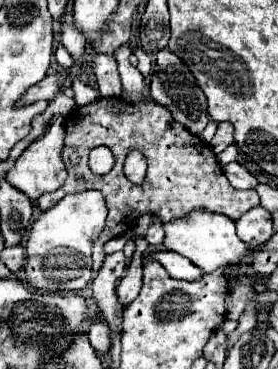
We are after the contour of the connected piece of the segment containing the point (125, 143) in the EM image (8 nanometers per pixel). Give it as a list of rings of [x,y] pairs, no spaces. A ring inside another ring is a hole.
[[[98,97],[96,101],[88,105],[76,107],[72,111],[72,123],[66,127],[66,145],[62,151],[62,159],[68,167],[68,179],[54,193],[42,195],[38,199],[38,207],[42,211],[54,207],[64,197],[64,193],[76,193],[84,189],[102,191],[108,205],[108,219],[106,219],[104,231],[100,233],[100,237],[96,239],[92,247],[94,271],[98,271],[104,263],[104,257],[106,257],[104,243],[122,235],[128,229],[128,225],[132,229],[136,225],[136,219],[146,213],[154,213],[164,223],[168,223],[200,207],[212,213],[222,213],[230,217],[232,221],[238,221],[240,215],[244,215],[248,209],[260,205],[256,189],[248,189],[248,191],[234,189],[228,183],[226,175],[222,173],[222,167],[216,161],[216,155],[210,149],[210,145],[206,145],[196,135],[188,133],[184,125],[172,119],[168,109],[164,109],[162,105],[150,99],[140,101],[140,105],[130,105],[124,99]],[[100,145],[108,147],[116,159],[112,171],[106,175],[94,175],[88,167],[90,149],[100,147]],[[132,149],[138,149],[140,153],[144,153],[148,161],[148,173],[142,185],[132,185],[122,171],[124,159]]]

